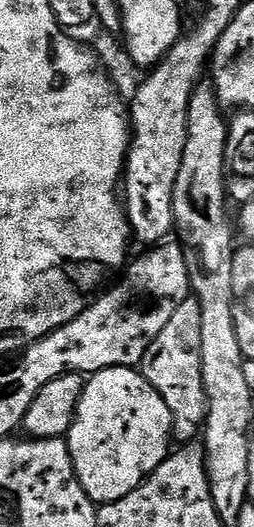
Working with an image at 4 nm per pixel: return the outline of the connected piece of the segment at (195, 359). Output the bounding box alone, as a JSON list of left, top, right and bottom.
[140,296,206,444]

